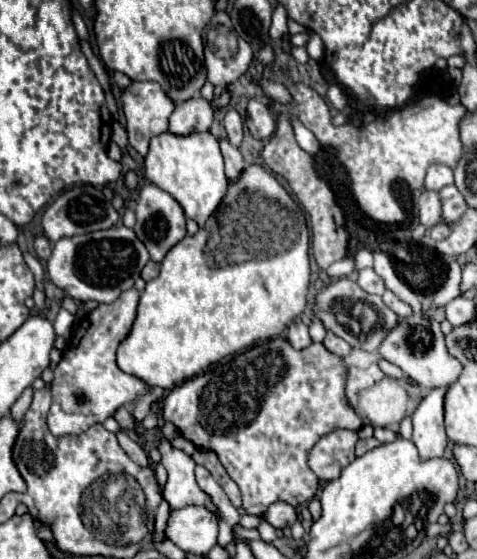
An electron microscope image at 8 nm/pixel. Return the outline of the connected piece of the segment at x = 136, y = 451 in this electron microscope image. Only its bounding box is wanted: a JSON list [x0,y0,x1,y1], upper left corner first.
[117,432,149,466]

